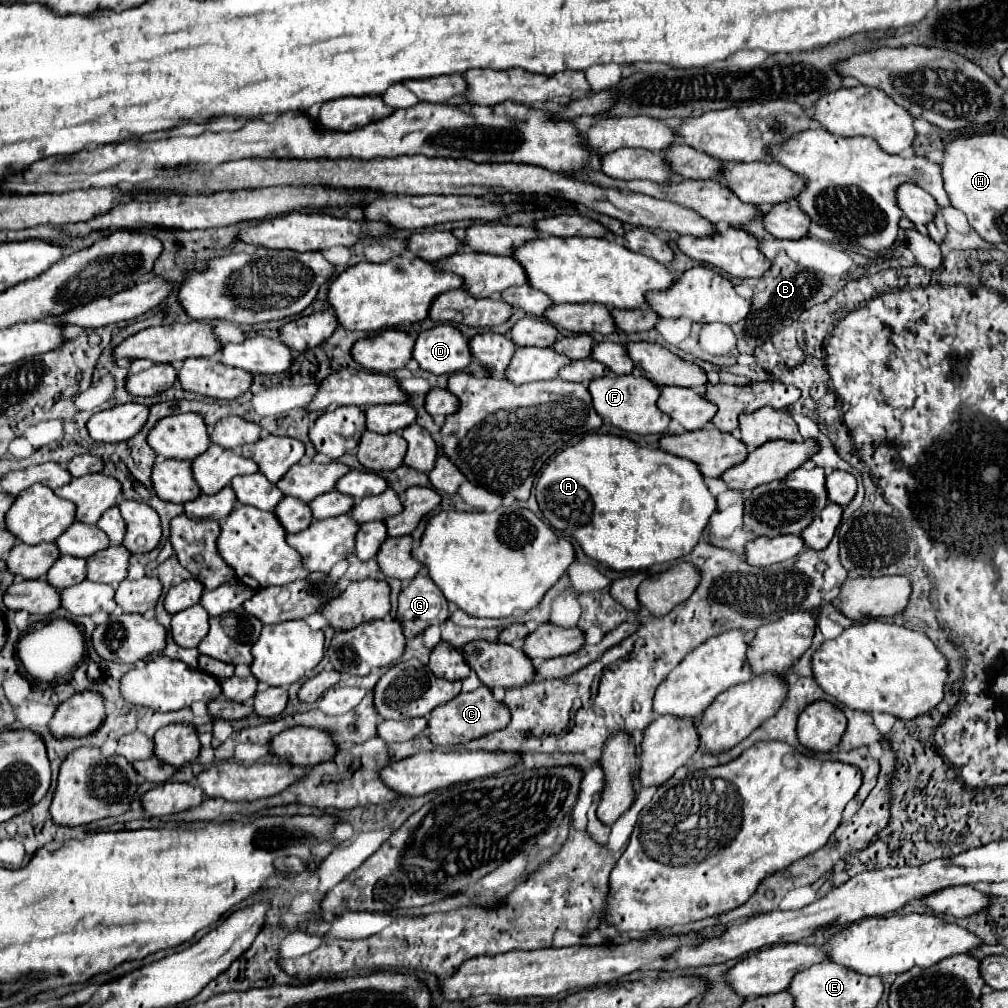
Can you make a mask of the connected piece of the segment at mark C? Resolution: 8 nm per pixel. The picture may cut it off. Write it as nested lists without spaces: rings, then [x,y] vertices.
[[[479,686],[477,690],[459,694],[455,696],[455,700],[449,700],[447,704],[435,708],[435,712],[431,712],[427,728],[429,728],[429,740],[435,746],[455,746],[491,734],[495,730],[501,730],[507,724],[509,724],[509,710],[497,700],[493,700],[493,694],[487,686]]]

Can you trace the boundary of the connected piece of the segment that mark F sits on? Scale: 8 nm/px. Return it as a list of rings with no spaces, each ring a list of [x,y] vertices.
[[[625,374],[625,376],[595,378],[589,384],[589,394],[593,398],[593,408],[597,410],[597,414],[609,418],[611,424],[619,430],[633,434],[659,434],[665,432],[667,424],[671,422],[671,418],[657,408],[657,398],[659,398],[657,386],[645,376]]]

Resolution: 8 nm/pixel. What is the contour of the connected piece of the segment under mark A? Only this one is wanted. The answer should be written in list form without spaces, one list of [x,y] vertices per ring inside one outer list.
[[[587,434],[579,444],[555,454],[541,472],[535,488],[539,508],[551,528],[561,536],[575,538],[591,560],[617,572],[637,572],[687,556],[699,542],[717,506],[715,496],[707,490],[701,472],[691,460],[637,448],[627,438],[607,434]]]

